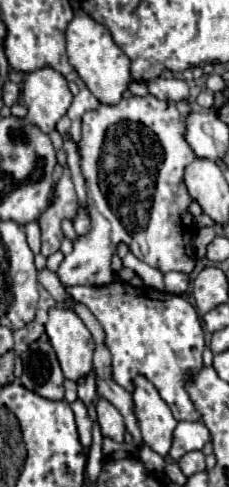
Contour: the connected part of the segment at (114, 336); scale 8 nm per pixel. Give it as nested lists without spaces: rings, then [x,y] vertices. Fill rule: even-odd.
[[[113,281],[113,283],[101,285],[101,287],[75,285],[75,287],[65,287],[65,291],[71,301],[83,303],[95,315],[95,319],[101,323],[101,327],[105,331],[105,347],[111,353],[111,367],[113,367],[111,375],[117,381],[117,385],[121,385],[125,391],[133,393],[135,379],[139,375],[143,375],[155,385],[161,399],[169,405],[169,409],[173,411],[173,417],[177,421],[201,421],[201,413],[197,411],[195,403],[191,401],[191,397],[187,393],[187,385],[191,381],[191,375],[199,373],[203,367],[201,353],[205,349],[205,337],[203,337],[203,327],[201,327],[199,315],[187,299],[183,299],[181,295],[171,295],[171,293],[163,293],[157,289],[153,289],[153,293],[151,293],[145,287],[133,287],[131,283],[125,283],[125,281]]]

